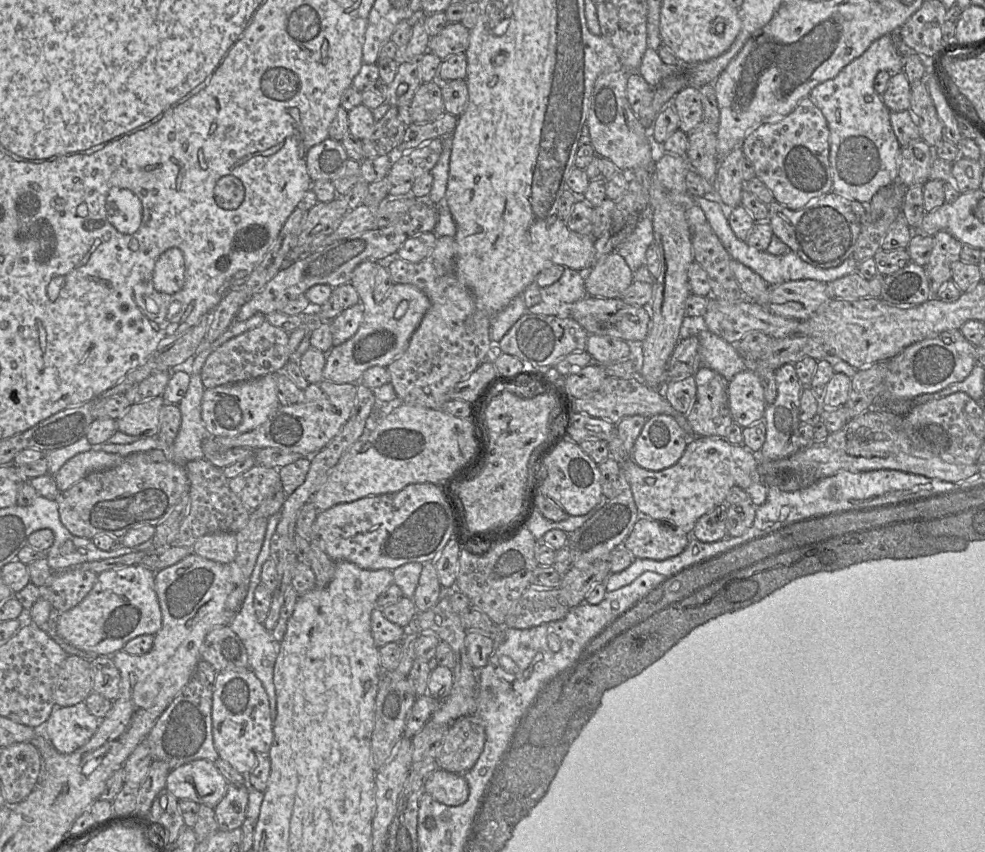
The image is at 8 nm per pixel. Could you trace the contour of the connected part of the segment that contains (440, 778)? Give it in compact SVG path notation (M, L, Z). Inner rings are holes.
M437 769L427 779L425 792L448 806L458 806L467 800L469 788L463 775Z

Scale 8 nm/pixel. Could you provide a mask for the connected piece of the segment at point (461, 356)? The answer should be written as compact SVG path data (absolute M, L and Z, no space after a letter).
M438 237L435 248L429 256L418 263L411 263L398 257L386 262L391 278L396 284L411 284L420 289L430 300L430 307L419 326L412 334L406 350L387 366L397 400L404 404L430 409L442 409L450 399L450 390L465 380L484 362L490 350L491 319L486 312L477 308L469 289L456 275L456 243L454 237Z

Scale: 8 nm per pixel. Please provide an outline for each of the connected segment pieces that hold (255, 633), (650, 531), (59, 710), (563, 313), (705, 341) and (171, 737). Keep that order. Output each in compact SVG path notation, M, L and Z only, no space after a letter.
M277 512L268 518L264 541L250 577L250 583L249 583L247 595L245 597L245 600L240 610L237 612L233 620L228 625L239 636L242 643L244 644L248 654L249 668L254 672L256 677L262 682L263 687L266 690L269 700L270 717L272 719L272 722L274 722L277 715L276 691L273 682L273 676L274 676L274 665L278 655L279 643L274 639L272 633L265 628L264 623L259 622L254 609L254 593L256 587L261 583L262 566L264 562L270 557L270 542L276 530L276 527L279 523L279 520L280 520L280 512Z
M640 514L623 547L634 558L665 560L681 553L689 539L689 535L680 529Z
M85 702L68 707L55 707L41 732L54 748L70 754L85 745L97 731L100 721L92 715Z
M565 267L558 281L540 288L540 302L527 309L527 313L559 318L571 317L572 304L587 296L584 276L585 272Z
M685 316L680 329L680 339L690 335L698 337L701 367L716 371L729 382L737 373L747 369L746 362L739 354L736 345L728 343L695 322L700 323L700 319Z
M201 659L183 690L158 718L146 737L153 760L164 761L170 769L197 759L215 762L218 752L212 733L212 699L216 674L210 663Z

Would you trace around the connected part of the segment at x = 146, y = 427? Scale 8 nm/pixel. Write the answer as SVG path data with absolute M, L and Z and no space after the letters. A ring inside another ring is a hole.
M162 395L131 404L126 412L116 419L117 431L141 438L157 436L159 413L164 404Z

